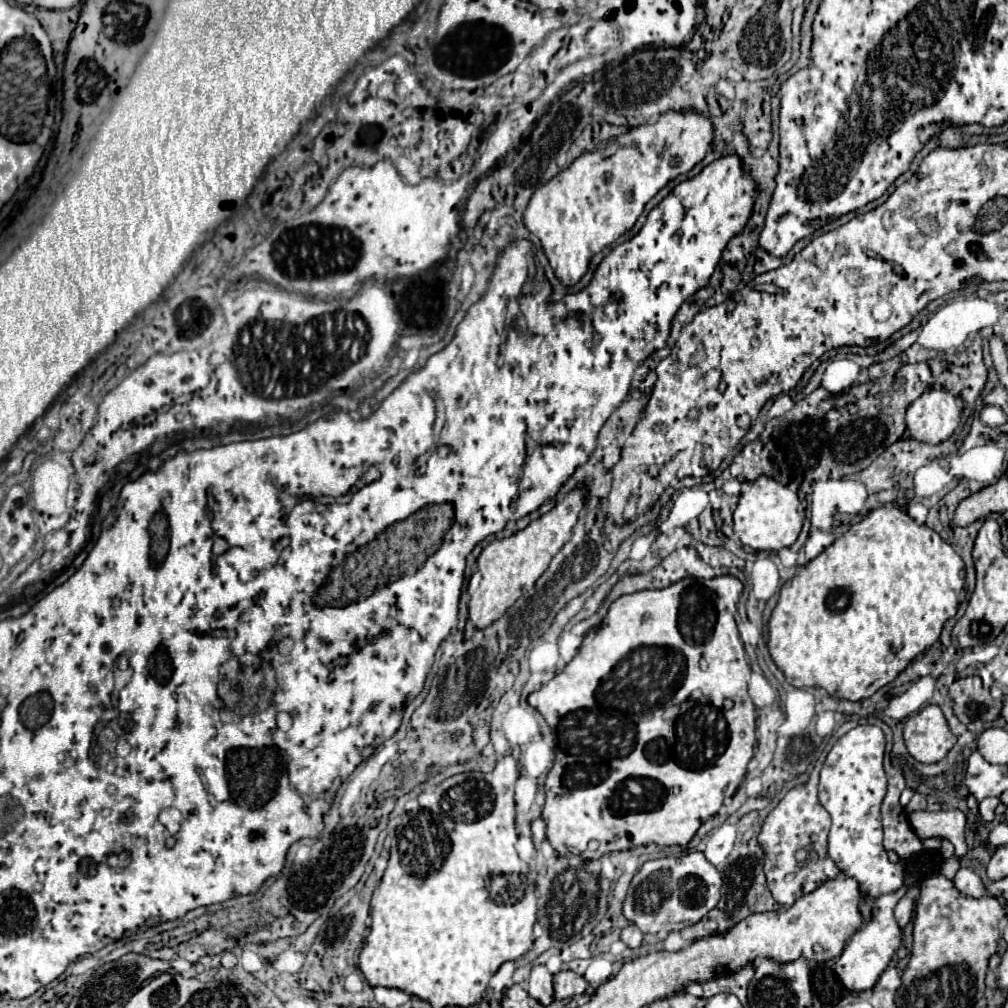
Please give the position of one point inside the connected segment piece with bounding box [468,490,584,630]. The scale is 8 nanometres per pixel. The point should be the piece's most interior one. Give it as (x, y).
(507, 568)

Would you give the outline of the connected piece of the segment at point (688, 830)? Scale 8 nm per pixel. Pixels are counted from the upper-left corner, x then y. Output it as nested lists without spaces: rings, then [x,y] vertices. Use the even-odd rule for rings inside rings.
[[[718,576],[712,580],[684,578],[662,590],[642,590],[642,592],[620,596],[610,606],[602,624],[592,628],[584,636],[584,642],[582,642],[578,654],[574,656],[574,660],[570,664],[566,664],[566,668],[562,672],[558,672],[546,686],[542,686],[540,690],[536,690],[528,696],[528,702],[536,710],[540,710],[540,714],[544,716],[544,720],[548,722],[552,732],[556,734],[556,760],[554,760],[552,770],[546,776],[546,804],[544,804],[542,818],[548,828],[546,838],[554,846],[554,850],[558,850],[560,856],[570,858],[570,856],[580,854],[582,858],[590,860],[590,858],[600,858],[614,850],[630,850],[630,848],[646,846],[646,844],[686,846],[696,836],[696,830],[720,810],[726,796],[728,798],[734,796],[734,792],[738,790],[738,786],[746,774],[746,766],[754,754],[754,742],[756,742],[756,736],[754,736],[756,708],[746,690],[746,684],[750,680],[750,664],[746,660],[744,644],[740,640],[740,634],[738,634],[738,628],[734,622],[736,602],[740,598],[740,592],[742,592],[742,582],[738,578]],[[700,658],[706,658],[706,662],[708,662],[706,672],[700,670],[700,664],[698,664]],[[726,698],[734,700],[734,708],[728,710],[726,716],[718,716],[722,702]],[[678,716],[680,716],[680,740],[676,740],[676,732],[674,732],[674,722],[678,720]],[[590,840],[598,840],[600,846],[596,852],[588,852]]]

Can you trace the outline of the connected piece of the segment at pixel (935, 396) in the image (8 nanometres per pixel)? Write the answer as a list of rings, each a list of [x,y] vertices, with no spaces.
[[[945,388],[927,389],[908,406],[906,426],[912,438],[926,444],[948,440],[960,424],[963,401]]]

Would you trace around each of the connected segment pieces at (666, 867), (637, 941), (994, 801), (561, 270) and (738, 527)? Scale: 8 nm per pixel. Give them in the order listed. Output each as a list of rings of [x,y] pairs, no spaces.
[[[690,852],[680,858],[660,858],[646,862],[630,882],[624,900],[624,916],[644,934],[658,934],[674,926],[700,922],[720,900],[722,876],[704,858],[702,852]]]
[[[630,924],[628,928],[622,930],[622,942],[628,948],[640,948],[642,946],[642,940],[644,940],[644,934],[640,930],[630,930],[630,928],[634,928],[634,924]]]
[[[984,798],[984,800],[978,804],[978,810],[980,810],[982,820],[992,822],[992,820],[994,820],[994,808],[996,808],[998,804],[1000,804],[998,798]]]
[[[666,112],[654,122],[632,128],[626,134],[608,140],[596,152],[582,154],[566,170],[540,186],[532,194],[530,204],[524,210],[524,226],[534,236],[538,236],[556,278],[564,286],[578,284],[580,278],[588,272],[592,256],[596,256],[606,246],[616,242],[624,232],[628,232],[640,218],[648,200],[652,200],[658,190],[662,190],[670,180],[690,172],[706,156],[710,142],[712,124],[708,118],[700,116],[698,112]]]
[[[760,476],[750,482],[740,494],[738,508],[734,510],[734,532],[740,542],[752,550],[778,552],[784,546],[792,546],[802,530],[807,503],[798,500],[799,485],[796,482],[782,485],[768,476]]]

